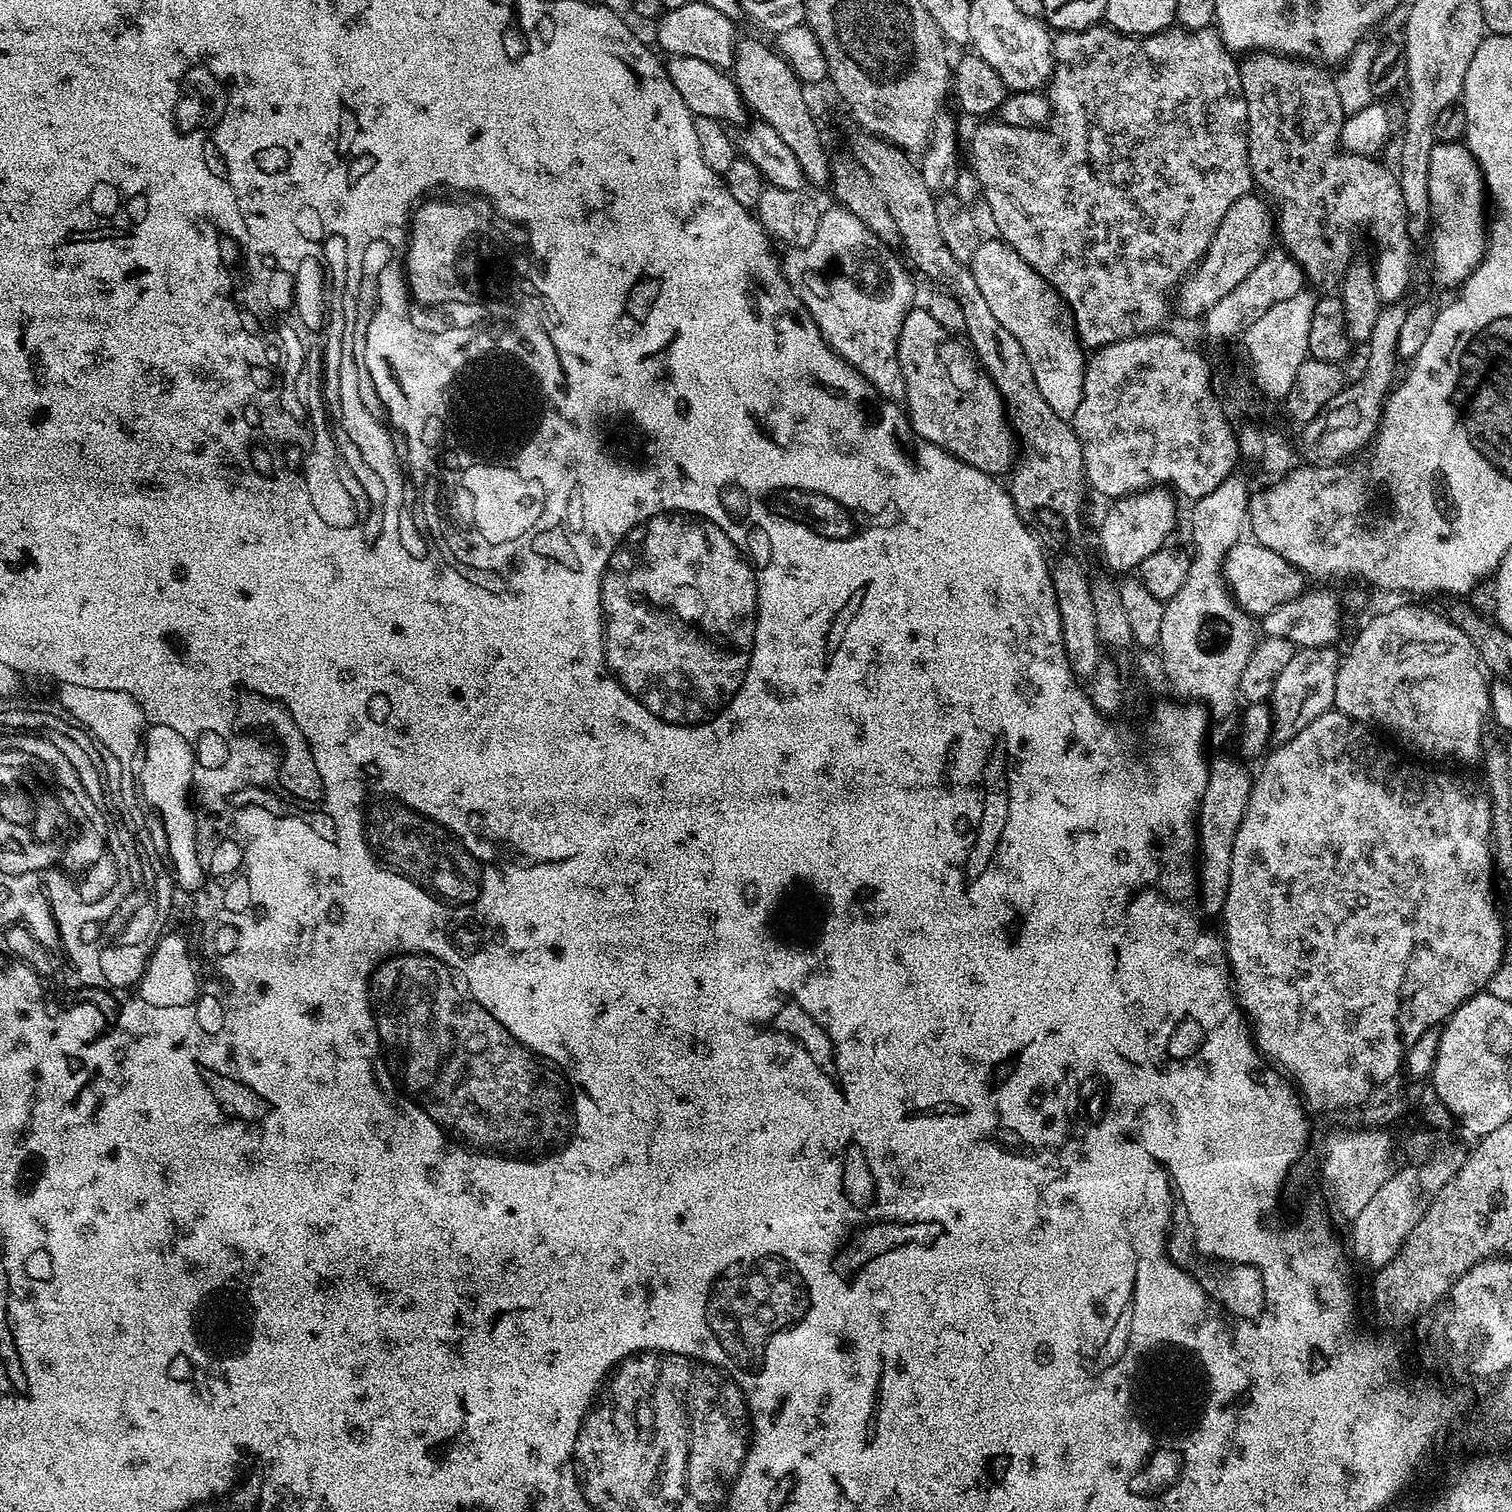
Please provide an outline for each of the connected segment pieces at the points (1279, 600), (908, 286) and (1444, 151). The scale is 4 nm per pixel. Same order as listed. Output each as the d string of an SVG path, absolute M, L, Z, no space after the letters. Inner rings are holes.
M1241 538L1224 556L1224 581L1240 610L1253 618L1263 618L1284 602L1290 602L1306 588L1306 577L1282 554L1257 544L1255 539Z
M816 244L793 248L787 254L789 256L782 260L784 277L814 318L828 347L862 373L865 381L879 395L880 392L884 395L881 397L885 401L903 401L904 379L896 361L896 338L908 309L913 307L916 299L917 285L912 284L913 273L896 264L892 268L892 284L880 284L875 259L868 263L868 268L856 264L856 256L848 256L848 252L836 256L836 260L828 260L828 256L820 256ZM828 268L832 268L832 272L828 272Z
M1462 142L1433 143L1428 170L1428 202L1430 241L1432 240L1432 276L1440 284L1459 286L1472 275L1486 251L1486 220L1484 224L1486 189L1484 175L1470 150Z

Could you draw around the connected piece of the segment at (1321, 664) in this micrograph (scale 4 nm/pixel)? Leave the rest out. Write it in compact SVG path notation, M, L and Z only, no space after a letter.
M1335 647L1301 648L1293 651L1288 665L1278 674L1270 697L1272 709L1272 739L1283 742L1294 738L1298 730L1304 730L1322 714L1333 711L1334 690L1342 659Z

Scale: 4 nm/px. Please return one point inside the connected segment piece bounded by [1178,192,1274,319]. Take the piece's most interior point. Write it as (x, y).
(1242, 239)

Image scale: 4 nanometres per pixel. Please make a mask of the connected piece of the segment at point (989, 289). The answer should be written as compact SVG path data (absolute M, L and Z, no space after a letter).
M999 238L991 239L981 241L967 261L972 277L978 284L978 290L982 292L982 296L994 318L1007 333L1013 334L1014 340L1018 342L1023 353L1026 354L1038 390L1041 391L1046 404L1050 406L1054 414L1058 414L1064 420L1071 421L1072 416L1077 412L1078 403L1081 402L1081 396L1084 393L1085 351L1076 334L1069 327L1063 329L1060 326L1058 322L1060 302L1047 282L1003 240Z

